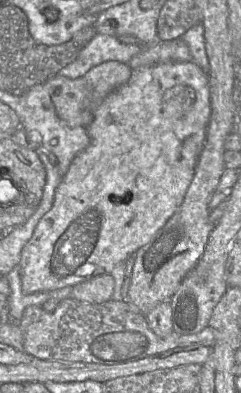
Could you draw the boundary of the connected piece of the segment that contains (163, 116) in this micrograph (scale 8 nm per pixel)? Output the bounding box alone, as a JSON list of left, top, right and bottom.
[18,61,211,295]

